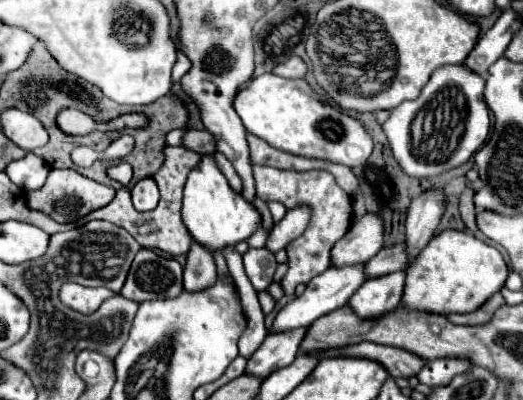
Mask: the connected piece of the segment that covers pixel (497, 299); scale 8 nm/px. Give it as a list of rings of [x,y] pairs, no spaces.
[[[497,292],[497,294],[493,294],[481,308],[477,308],[475,312],[469,312],[469,314],[449,314],[447,318],[449,318],[449,322],[453,322],[453,324],[465,324],[465,326],[485,324],[485,322],[489,322],[489,320],[493,318],[495,310],[497,310],[499,306],[503,306],[503,304],[505,304],[505,300],[503,300],[503,296]]]

